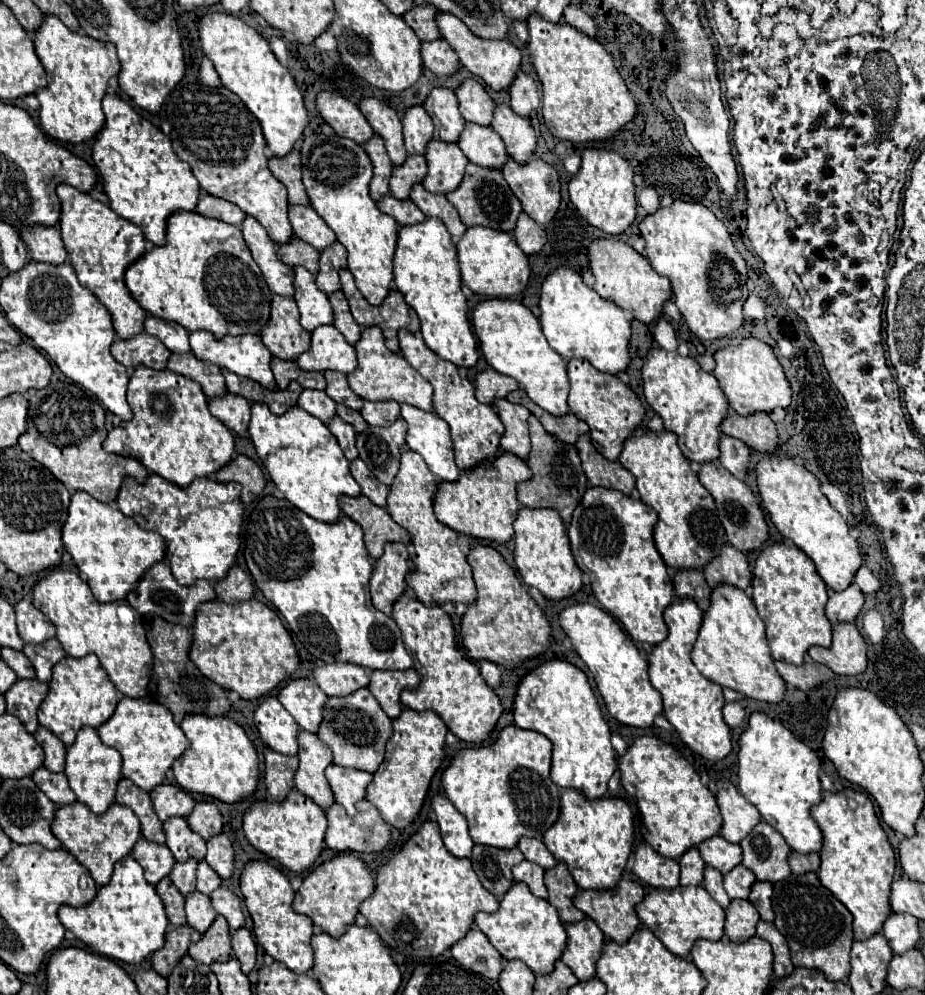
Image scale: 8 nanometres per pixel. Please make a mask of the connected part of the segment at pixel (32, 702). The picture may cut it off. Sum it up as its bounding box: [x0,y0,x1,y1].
[5,679,47,733]

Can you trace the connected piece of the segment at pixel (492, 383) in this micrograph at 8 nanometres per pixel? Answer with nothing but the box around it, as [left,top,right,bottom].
[475,367,519,405]

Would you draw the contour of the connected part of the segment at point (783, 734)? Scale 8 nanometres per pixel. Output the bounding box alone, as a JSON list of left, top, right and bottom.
[739,713,823,853]

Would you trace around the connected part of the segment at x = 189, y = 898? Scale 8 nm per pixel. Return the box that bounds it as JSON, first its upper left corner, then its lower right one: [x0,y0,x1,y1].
[185,891,217,933]

